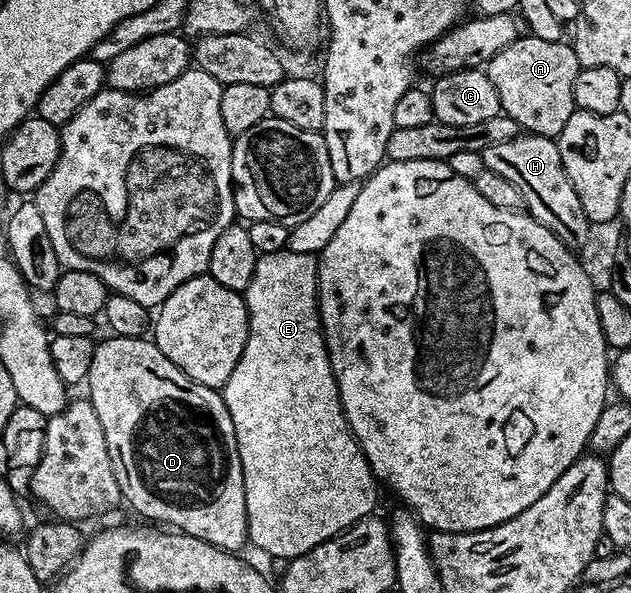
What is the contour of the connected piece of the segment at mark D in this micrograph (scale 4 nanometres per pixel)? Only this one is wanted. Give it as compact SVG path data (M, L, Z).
M112 335L108 339L99 340L96 343L96 352L92 358L92 364L88 370L86 380L86 397L94 405L94 413L98 413L98 421L102 421L102 433L106 433L106 449L110 449L110 461L114 465L114 477L118 477L118 489L121 500L129 503L144 519L153 519L156 525L167 525L177 532L198 537L210 545L214 545L223 551L233 553L243 552L248 538L248 517L246 515L246 485L242 477L242 461L238 457L238 441L234 437L234 421L230 421L230 409L226 409L226 401L223 394L217 388L207 387L198 381L194 381L170 357L166 357L156 348L151 338L122 337Z

